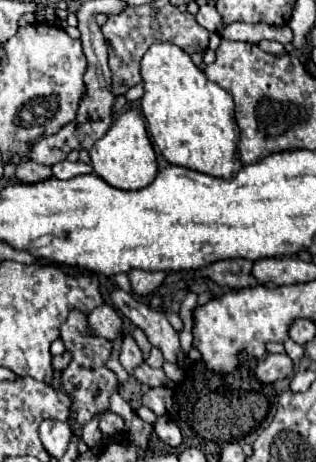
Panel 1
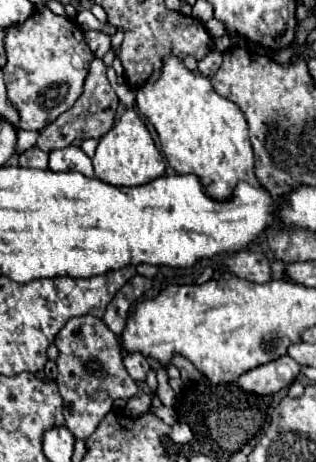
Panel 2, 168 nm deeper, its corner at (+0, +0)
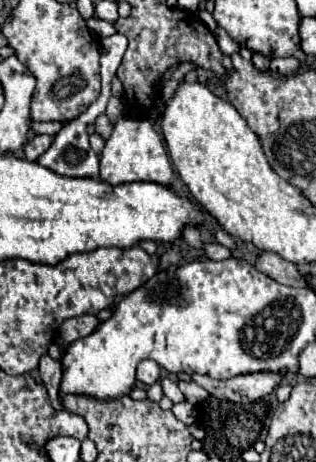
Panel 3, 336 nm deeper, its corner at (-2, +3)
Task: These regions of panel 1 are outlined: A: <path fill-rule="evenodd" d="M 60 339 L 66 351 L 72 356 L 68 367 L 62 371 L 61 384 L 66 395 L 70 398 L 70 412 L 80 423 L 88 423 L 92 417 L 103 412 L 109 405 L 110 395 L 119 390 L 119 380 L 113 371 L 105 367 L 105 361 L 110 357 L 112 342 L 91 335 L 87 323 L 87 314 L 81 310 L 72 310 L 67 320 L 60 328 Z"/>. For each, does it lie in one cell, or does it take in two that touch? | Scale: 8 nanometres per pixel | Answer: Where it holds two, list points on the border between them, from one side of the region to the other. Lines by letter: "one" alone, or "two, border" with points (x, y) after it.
A: one

